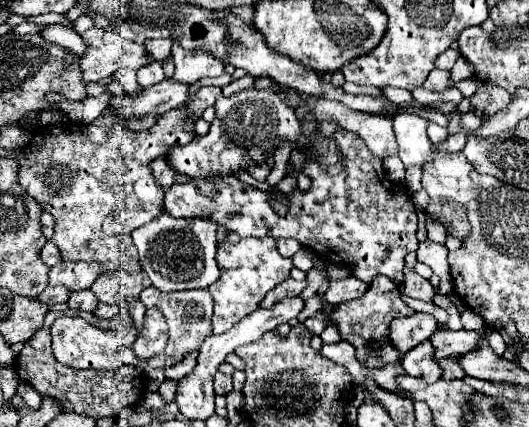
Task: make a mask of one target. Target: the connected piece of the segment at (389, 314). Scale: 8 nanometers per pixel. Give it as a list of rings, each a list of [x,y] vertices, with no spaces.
[[[384,276],[374,278],[372,284],[370,284],[370,288],[366,290],[366,294],[364,294],[362,298],[356,298],[356,300],[352,300],[352,302],[342,302],[342,304],[336,306],[334,312],[329,315],[326,315],[323,310],[320,310],[309,317],[304,324],[312,334],[316,335],[320,335],[321,331],[328,324],[336,324],[338,330],[340,330],[340,336],[342,336],[344,340],[348,340],[348,342],[356,348],[356,360],[358,360],[358,362],[364,362],[364,366],[368,366],[368,368],[376,368],[376,352],[374,352],[374,348],[366,348],[366,338],[376,336],[376,334],[378,334],[376,330],[382,330],[382,332],[380,332],[380,338],[386,338],[386,336],[388,336],[388,324],[390,324],[394,318],[398,318],[398,316],[412,316],[412,314],[414,314],[414,310],[408,308],[408,306],[402,302],[398,290],[400,290],[400,286],[394,284],[390,278],[384,278]]]

